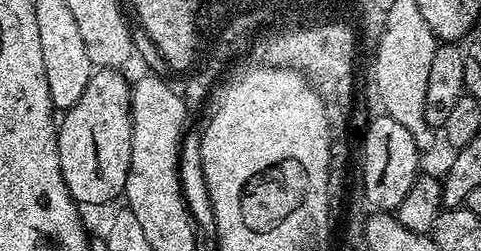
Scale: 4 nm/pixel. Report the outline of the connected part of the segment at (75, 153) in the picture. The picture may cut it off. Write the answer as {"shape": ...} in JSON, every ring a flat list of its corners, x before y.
{"shape":[[112,68,94,71,79,102,64,109,65,117,59,120,57,149,63,182,67,182,67,190,81,206,109,204,125,190,131,166,133,114,131,84,121,75]]}

